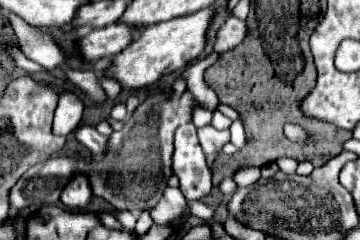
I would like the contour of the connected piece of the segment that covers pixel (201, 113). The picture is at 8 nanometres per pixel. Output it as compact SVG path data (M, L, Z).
M197 105L192 114L192 121L197 129L211 124L213 110L203 109Z

